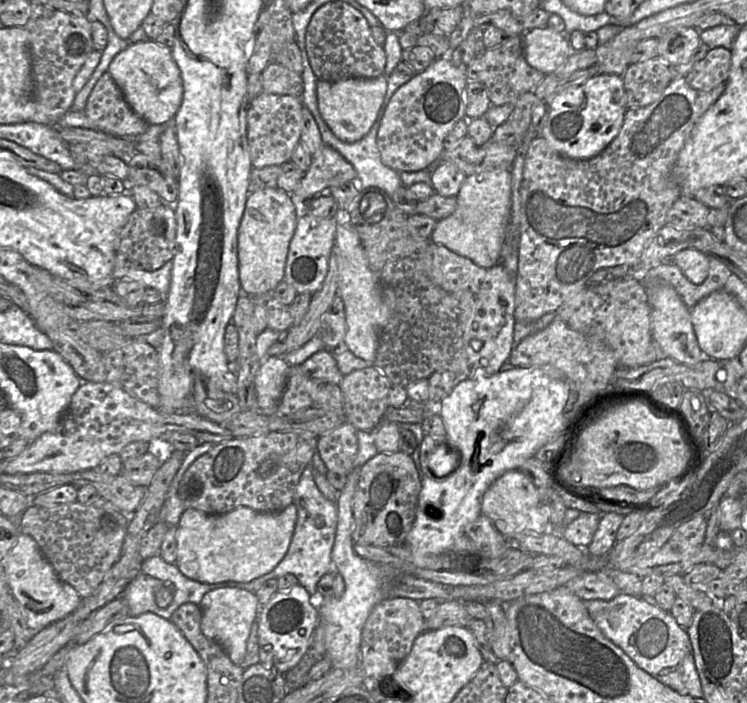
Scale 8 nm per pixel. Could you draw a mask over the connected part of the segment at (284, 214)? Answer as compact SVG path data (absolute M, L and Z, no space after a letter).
M265 188L248 195L238 229L238 272L241 289L250 296L260 295L273 289L283 280L289 245L298 218L306 212L306 204L294 205L291 194L279 188Z

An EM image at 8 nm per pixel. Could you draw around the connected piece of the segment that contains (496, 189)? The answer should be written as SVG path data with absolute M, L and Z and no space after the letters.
M495 169L466 176L456 195L455 211L436 222L430 236L431 240L469 258L485 269L499 264L511 214L511 180L511 171L507 169Z

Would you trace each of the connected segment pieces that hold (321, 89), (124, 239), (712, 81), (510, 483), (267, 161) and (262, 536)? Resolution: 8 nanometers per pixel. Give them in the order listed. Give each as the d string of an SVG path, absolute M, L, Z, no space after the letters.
M384 75L375 78L347 78L340 81L317 81L316 93L321 117L340 140L353 143L366 135L374 124L387 89Z
M162 203L155 208L137 208L122 227L116 241L116 253L122 253L146 271L155 271L175 254L176 218L172 205Z
M724 47L712 48L687 74L687 83L696 90L711 90L726 83L731 68L731 51Z
M518 469L504 472L490 485L482 496L481 513L488 517L506 538L520 534L543 534L550 530L550 510L542 499L540 489Z
M262 92L249 102L247 109L247 140L253 168L263 168L271 165L281 166L290 161L294 148L300 142L302 107L303 103L299 98L266 92Z
M293 503L278 512L238 507L225 514L205 514L185 509L177 525L175 565L186 577L204 584L250 582L271 572L284 558L296 520Z

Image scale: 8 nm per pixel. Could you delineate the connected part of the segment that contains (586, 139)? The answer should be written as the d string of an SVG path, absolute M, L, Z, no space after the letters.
M598 74L579 86L557 93L549 103L549 114L541 136L559 153L573 159L600 154L618 135L627 110L623 79L617 74Z

